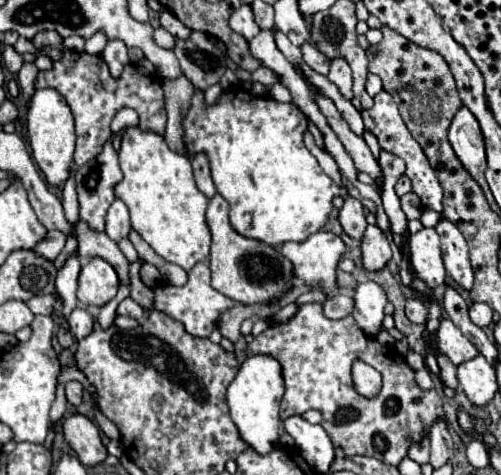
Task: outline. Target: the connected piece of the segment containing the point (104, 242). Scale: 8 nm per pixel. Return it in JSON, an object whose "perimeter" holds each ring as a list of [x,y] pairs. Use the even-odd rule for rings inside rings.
{"perimeter":[[[79,222],[75,226],[75,234],[77,234],[77,240],[79,240],[79,256],[99,256],[99,258],[107,260],[115,268],[121,284],[131,286],[131,282],[129,282],[129,262],[123,256],[123,252],[119,250],[117,242],[113,242],[105,232],[89,230],[87,224],[83,224],[83,222]]]}

